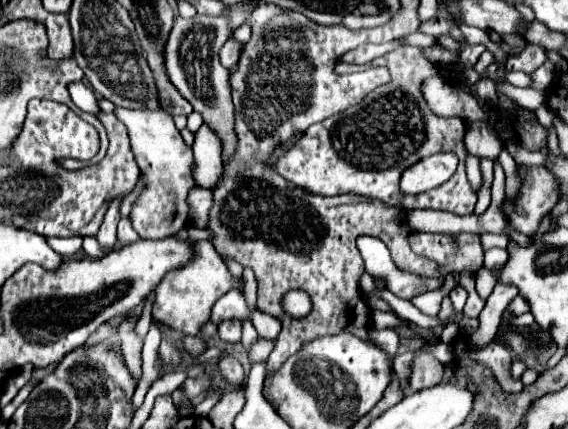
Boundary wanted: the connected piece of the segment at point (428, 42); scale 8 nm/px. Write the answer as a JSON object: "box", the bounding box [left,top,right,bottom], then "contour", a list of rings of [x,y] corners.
{"box":[404,31,437,48],"contour":[[[416,31],[414,32],[414,35],[410,35],[410,37],[406,35],[406,37],[404,37],[404,41],[406,41],[408,45],[425,48],[436,44],[437,38]]]}

